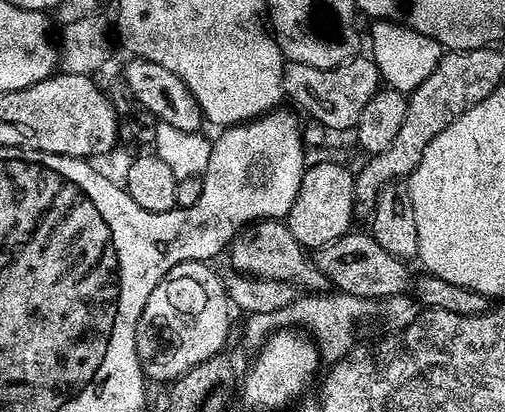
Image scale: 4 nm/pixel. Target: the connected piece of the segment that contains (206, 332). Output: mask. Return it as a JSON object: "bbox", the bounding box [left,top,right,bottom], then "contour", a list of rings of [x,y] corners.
{"bbox":[135,260,233,382],"contour":[[[186,260],[168,268],[165,278],[161,278],[153,294],[149,294],[149,302],[145,302],[145,310],[141,310],[135,331],[139,364],[148,381],[174,382],[193,366],[224,351],[223,343],[231,332],[233,308],[220,273],[215,273],[207,264],[210,263]]]}

